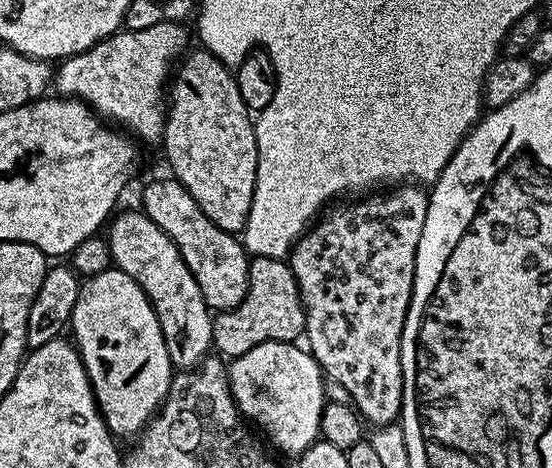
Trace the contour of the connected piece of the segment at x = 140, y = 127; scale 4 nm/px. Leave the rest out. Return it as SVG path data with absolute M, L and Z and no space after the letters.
M164 21L155 23L155 27L147 27L147 31L122 28L97 41L87 51L64 58L58 64L61 66L57 69L56 92L62 97L84 101L98 117L116 123L142 142L160 142L165 135L165 100L171 70L186 52L185 44L189 41L185 27L179 21Z

